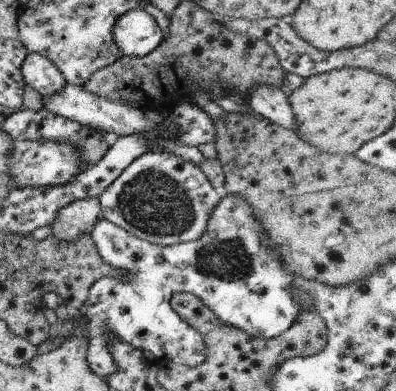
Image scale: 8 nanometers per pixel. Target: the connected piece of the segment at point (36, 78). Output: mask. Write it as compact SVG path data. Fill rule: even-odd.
M27 52L20 65L20 76L25 85L30 86L44 99L61 93L66 84L59 70L46 58Z

